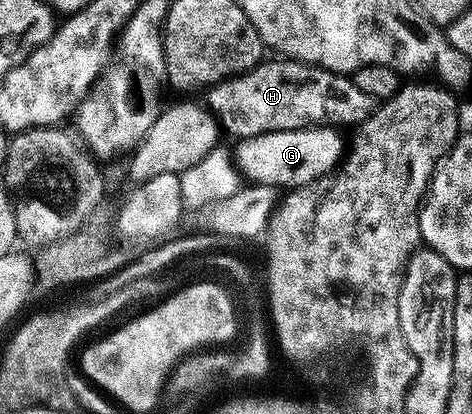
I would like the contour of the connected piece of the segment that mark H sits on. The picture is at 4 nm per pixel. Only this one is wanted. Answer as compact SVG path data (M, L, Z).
M274 57L274 60L263 61L251 71L231 79L220 81L205 92L205 106L214 114L223 128L226 127L235 135L235 140L251 139L264 133L291 131L305 127L332 127L335 129L353 128L374 114L376 101L369 93L364 93L354 84L348 75L337 75L323 67L313 67L310 63L300 63L285 57Z

